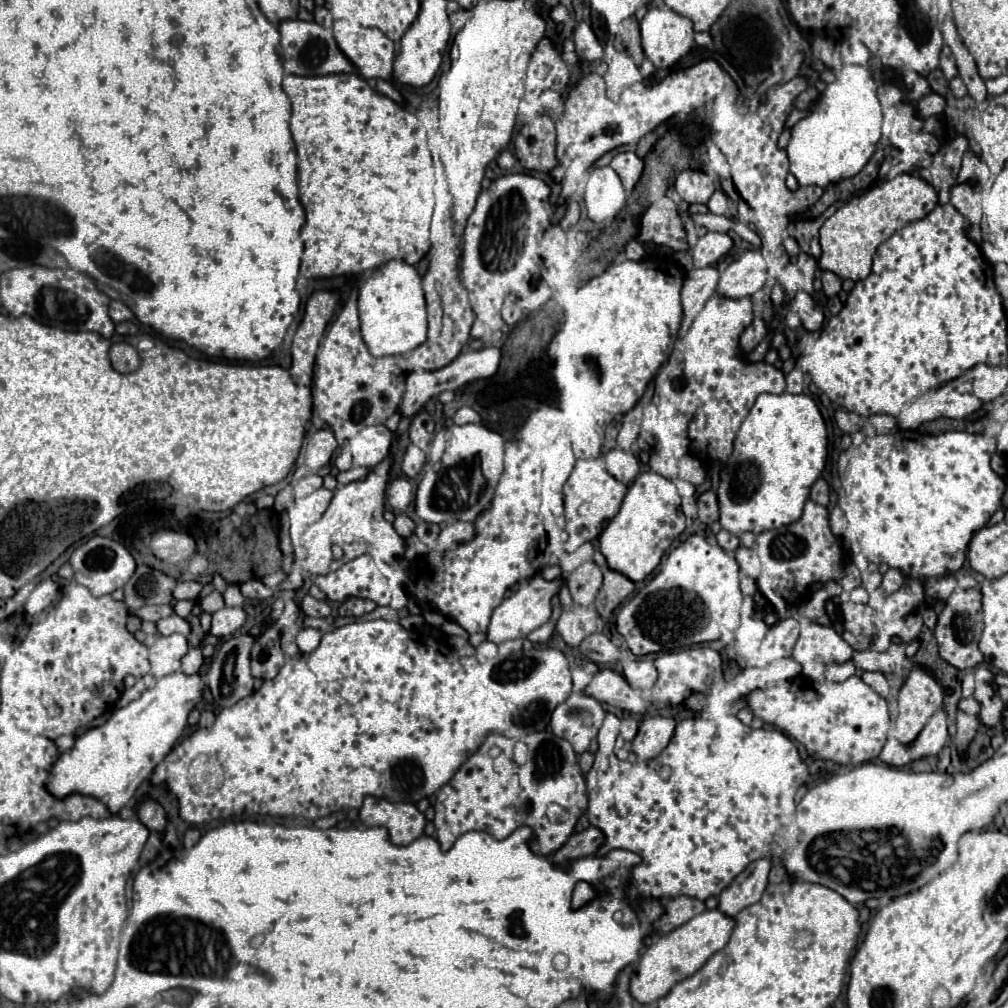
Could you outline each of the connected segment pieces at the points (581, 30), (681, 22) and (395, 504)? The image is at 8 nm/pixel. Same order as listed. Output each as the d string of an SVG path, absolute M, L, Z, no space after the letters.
M580 22L578 28L574 30L574 36L572 36L574 44L576 44L576 52L582 60L600 60L602 58L602 46L600 42L596 40L592 28L586 24L586 22Z
M648 8L640 30L644 54L656 68L672 68L695 47L692 20L670 8Z
M398 478L394 482L390 482L388 490L386 490L386 498L388 498L388 504L394 508L394 510L406 510L410 500L412 500L412 486L406 478Z

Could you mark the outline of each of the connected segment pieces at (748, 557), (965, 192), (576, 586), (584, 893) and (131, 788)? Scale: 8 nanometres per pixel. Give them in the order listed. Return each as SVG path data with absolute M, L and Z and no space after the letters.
M740 546L736 550L736 562L738 567L740 566L740 584L744 579L754 579L756 574L760 574L760 560L758 560L758 554L746 546Z
M956 184L950 190L952 206L970 222L968 236L974 242L982 242L980 238L980 220L982 220L982 206L980 206L980 188L976 184Z
M594 562L580 564L572 574L566 576L568 590L576 604L588 606L594 602L600 586L602 586L602 570Z
M578 882L574 888L574 896L572 896L574 908L584 906L584 902L588 902L588 898L592 898L592 886L588 886L588 882Z
M176 672L160 678L154 688L146 690L128 706L116 708L102 726L78 736L74 748L58 756L48 780L48 792L58 798L66 798L68 794L102 798L108 810L118 814L132 800L136 788L152 774L156 764L174 748L186 728L190 710L202 700L202 690L204 680L200 674L188 676Z

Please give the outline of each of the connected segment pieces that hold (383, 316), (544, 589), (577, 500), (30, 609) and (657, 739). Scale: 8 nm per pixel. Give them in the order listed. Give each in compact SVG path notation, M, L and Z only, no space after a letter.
M388 260L360 286L358 296L360 332L372 356L406 354L426 340L426 302L422 292L422 278L412 264L404 260Z
M540 572L534 574L528 584L520 586L512 596L508 596L492 614L492 620L490 620L490 626L486 630L486 636L490 642L504 642L504 640L514 640L514 638L524 638L528 636L532 630L540 628L542 624L548 622L550 614L552 614L552 596L558 594L562 586L562 576L556 578L556 580L546 580Z
M578 460L570 478L566 480L562 494L564 494L564 518L566 518L566 532L568 542L564 544L566 552L574 552L580 544L598 538L604 526L616 516L620 510L620 502L624 500L628 486L614 476L608 474L602 460Z
M48 578L48 580L42 580L42 582L34 588L34 592L30 594L30 598L28 598L28 602L26 602L26 612L28 612L28 614L38 614L38 612L42 612L46 606L52 604L56 592L58 592L58 586L56 586L54 580L50 580L50 578Z
M646 716L638 728L636 738L632 740L632 752L638 760L656 758L670 742L676 728L674 718L664 716Z

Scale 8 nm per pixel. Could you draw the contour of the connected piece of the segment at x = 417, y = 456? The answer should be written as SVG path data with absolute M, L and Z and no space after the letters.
M410 444L408 450L406 450L406 454L404 454L402 470L404 470L404 474L406 474L408 478L414 478L414 476L418 476L418 474L422 472L424 462L426 462L426 454L424 454L420 448L416 448L416 446Z

